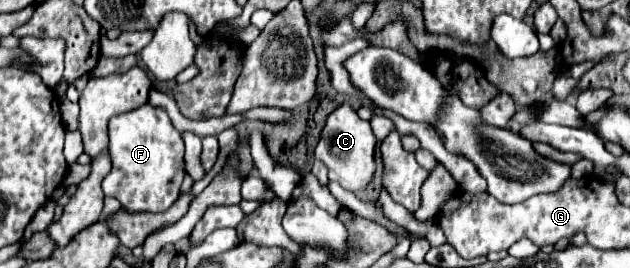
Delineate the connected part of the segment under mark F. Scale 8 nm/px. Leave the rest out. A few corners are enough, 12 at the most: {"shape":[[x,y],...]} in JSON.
{"shape":[[164,109],[110,119],[104,195],[162,213],[180,195],[184,141]]}

